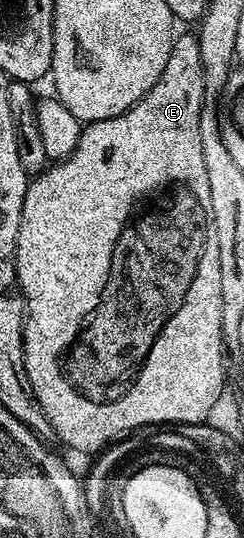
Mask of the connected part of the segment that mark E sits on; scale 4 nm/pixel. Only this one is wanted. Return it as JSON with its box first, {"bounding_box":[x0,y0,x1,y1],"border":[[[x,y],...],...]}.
{"bounding_box":[17,34,227,453],"border":[[[196,34],[176,36],[173,51],[165,66],[165,71],[155,81],[155,85],[145,94],[131,109],[119,113],[119,117],[107,117],[103,121],[86,123],[81,128],[79,145],[65,159],[46,166],[40,175],[30,178],[29,188],[23,197],[23,217],[19,221],[19,237],[17,238],[17,283],[21,286],[21,296],[25,298],[25,328],[23,329],[23,361],[27,369],[27,377],[31,381],[31,389],[47,417],[52,434],[57,434],[73,451],[95,451],[101,453],[110,445],[132,436],[133,431],[140,427],[149,427],[152,423],[204,423],[210,418],[213,406],[221,399],[225,391],[225,359],[227,352],[225,344],[221,341],[221,326],[223,325],[223,297],[221,296],[219,282],[219,237],[215,237],[215,217],[211,209],[211,184],[207,181],[207,164],[203,161],[203,141],[201,140],[201,108],[205,94],[205,74],[203,73],[203,61],[199,53],[199,41]]]}

